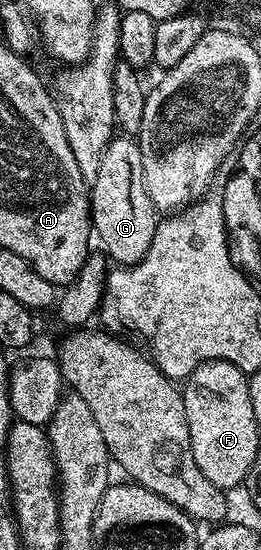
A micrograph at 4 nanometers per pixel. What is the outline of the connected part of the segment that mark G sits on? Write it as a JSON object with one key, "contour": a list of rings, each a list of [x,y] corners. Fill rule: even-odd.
{"contour":[[[116,135],[101,159],[95,180],[90,182],[91,223],[94,236],[99,237],[102,252],[116,266],[130,267],[149,251],[157,224],[157,210],[145,191],[141,175],[141,151],[130,136]]]}

